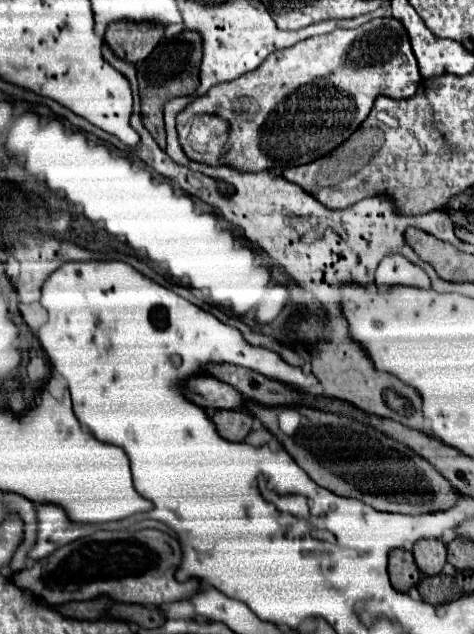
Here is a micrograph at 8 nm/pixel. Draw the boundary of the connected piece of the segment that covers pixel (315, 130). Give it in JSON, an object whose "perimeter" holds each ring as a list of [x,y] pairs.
{"perimeter":[[[374,18],[356,30],[336,28],[332,34],[308,38],[292,48],[272,52],[258,70],[246,72],[232,82],[216,84],[204,96],[194,98],[176,116],[176,130],[180,132],[180,126],[184,126],[184,122],[194,114],[216,114],[226,118],[232,126],[232,134],[228,134],[228,146],[224,146],[224,158],[220,158],[220,164],[244,172],[280,172],[286,166],[308,164],[330,154],[360,128],[378,96],[394,100],[410,98],[416,94],[420,82],[422,78],[416,70],[416,58],[400,22]]]}

